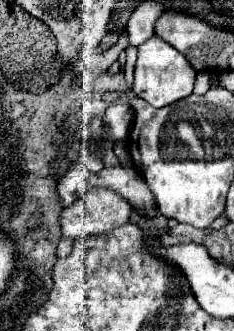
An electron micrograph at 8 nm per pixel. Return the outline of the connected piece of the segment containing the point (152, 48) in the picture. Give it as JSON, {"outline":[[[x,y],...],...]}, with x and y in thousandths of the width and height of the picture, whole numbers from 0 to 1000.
{"outline":[[[650,109],[590,145],[590,181],[573,211],[573,278],[590,296],[624,302],[632,314],[692,326],[812,290],[829,266],[829,236],[838,236],[838,211],[821,205],[821,193],[803,193],[803,181],[786,181],[786,169],[752,157],[752,145],[701,133],[692,121],[667,121]]]}

